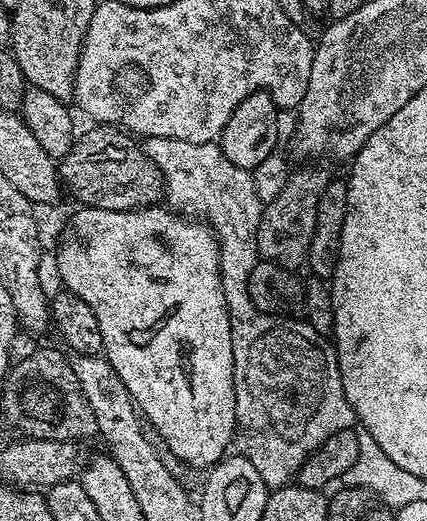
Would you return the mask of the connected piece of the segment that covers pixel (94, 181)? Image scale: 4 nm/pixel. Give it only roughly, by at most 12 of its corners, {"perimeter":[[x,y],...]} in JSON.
{"perimeter":[[90,127],[60,161],[82,207],[149,209],[161,169],[129,132]]}

